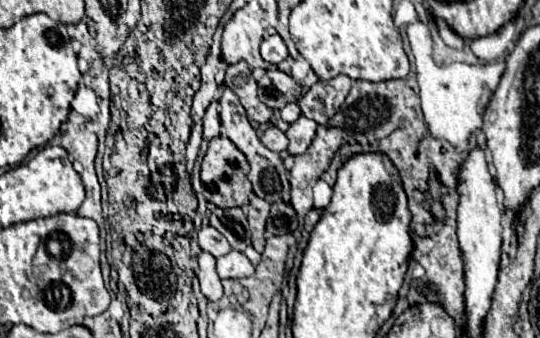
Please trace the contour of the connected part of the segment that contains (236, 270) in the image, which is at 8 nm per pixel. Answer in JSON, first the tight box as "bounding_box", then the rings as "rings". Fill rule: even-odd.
{"bounding_box":[217,250,255,278],"rings":[[[231,250],[229,254],[217,258],[217,274],[219,278],[247,278],[255,274],[255,266],[243,252]]]}

